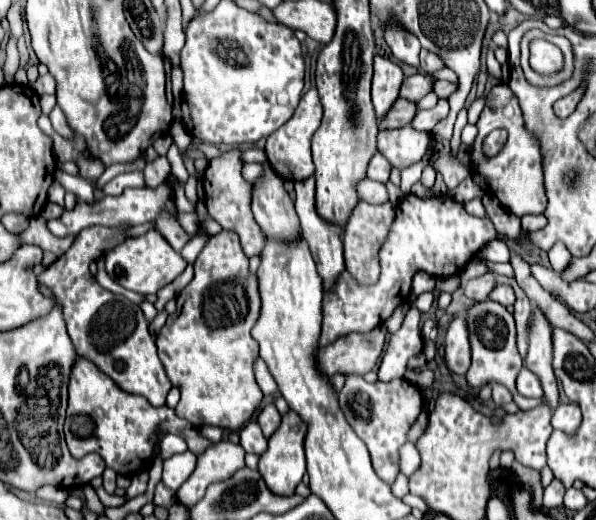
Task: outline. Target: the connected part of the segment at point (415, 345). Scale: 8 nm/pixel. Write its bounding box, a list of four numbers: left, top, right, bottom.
[378,308,422,382]

